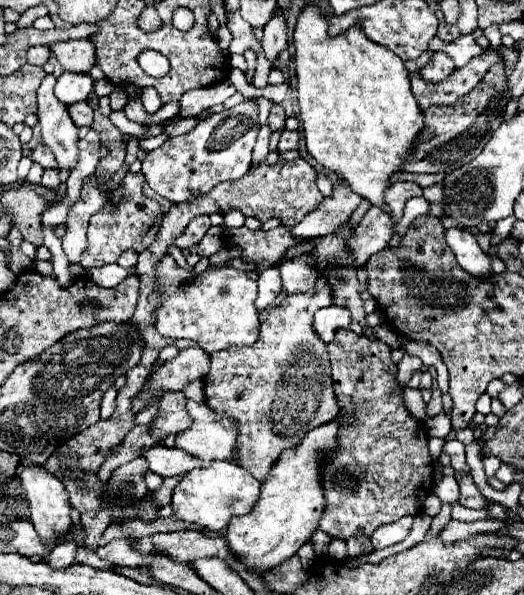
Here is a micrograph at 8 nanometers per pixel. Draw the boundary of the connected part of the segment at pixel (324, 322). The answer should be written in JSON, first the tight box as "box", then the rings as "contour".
{"box":[314,306,352,342],"contour":[[[326,306],[314,314],[314,332],[320,336],[320,340],[332,342],[334,332],[338,328],[348,328],[350,322],[352,322],[352,318],[350,318],[348,308]]]}

